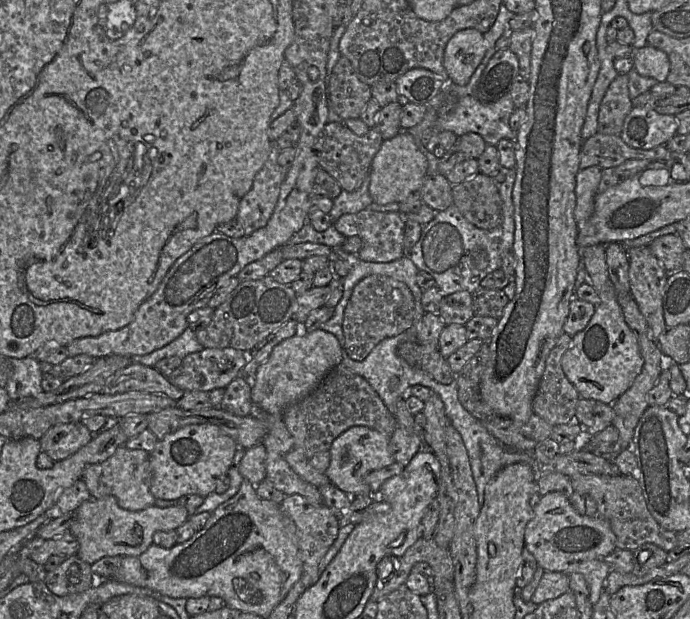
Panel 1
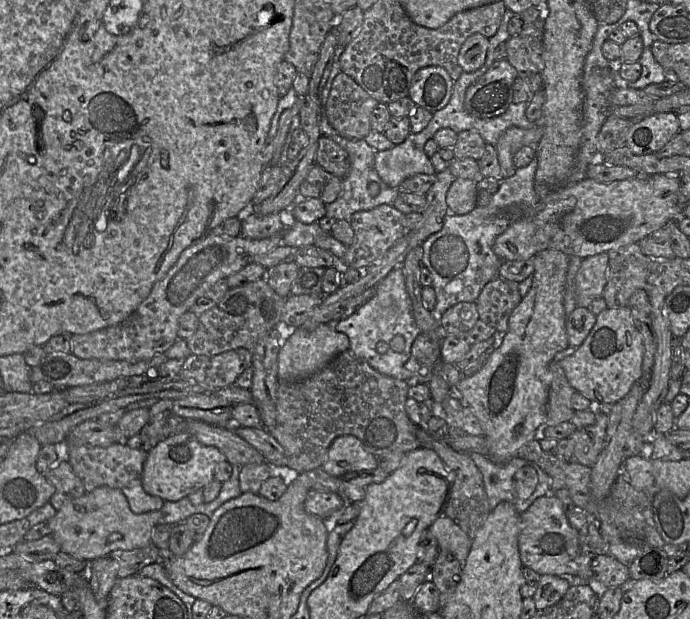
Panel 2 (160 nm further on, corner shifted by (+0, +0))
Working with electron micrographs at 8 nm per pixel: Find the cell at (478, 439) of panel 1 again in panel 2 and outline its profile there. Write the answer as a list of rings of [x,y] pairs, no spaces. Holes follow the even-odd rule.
[[[475,452],[469,453],[469,456],[482,474],[484,489],[492,509],[500,502],[507,501],[512,503],[516,511],[521,514],[537,498],[552,493],[550,477],[534,462],[515,457],[504,464],[497,464]]]

